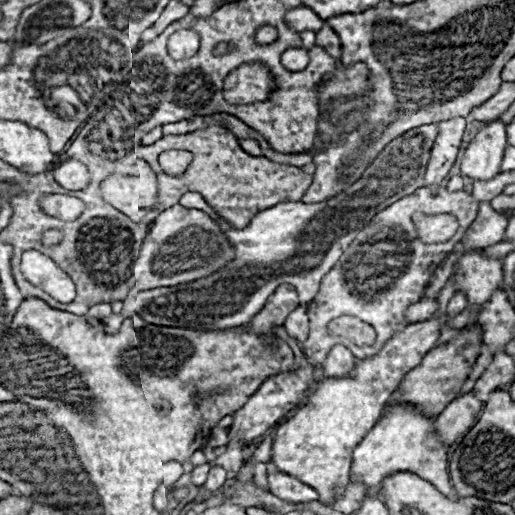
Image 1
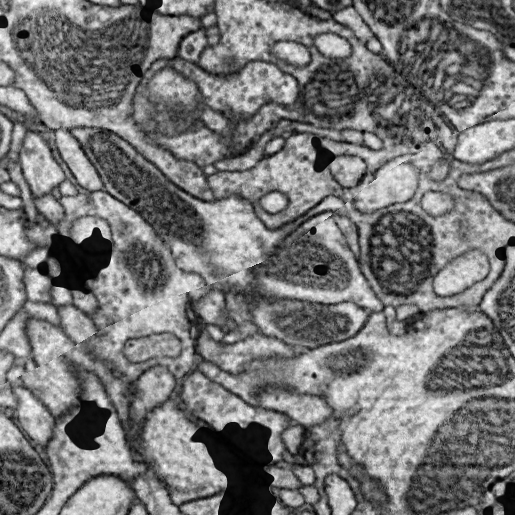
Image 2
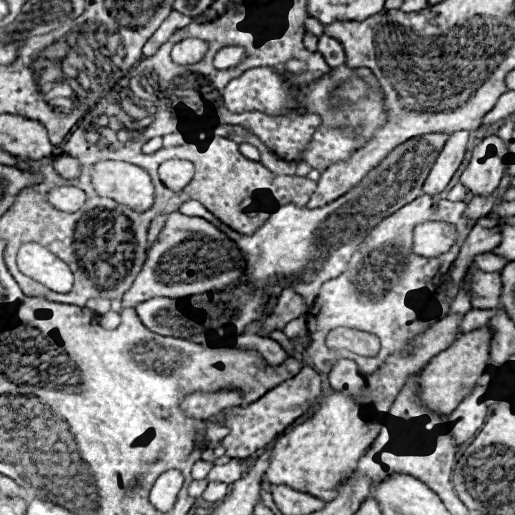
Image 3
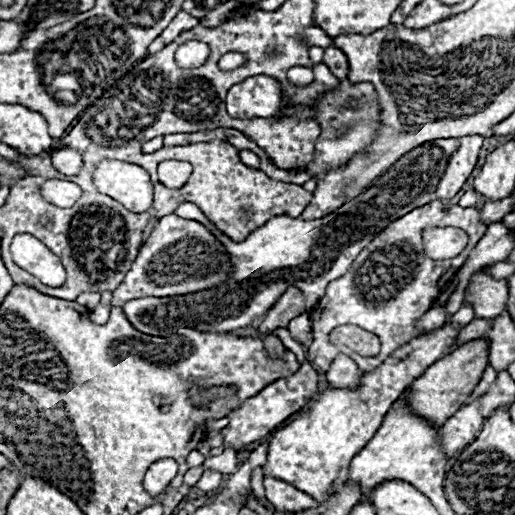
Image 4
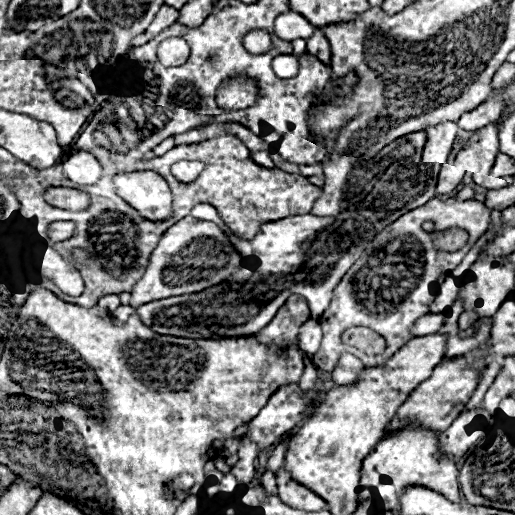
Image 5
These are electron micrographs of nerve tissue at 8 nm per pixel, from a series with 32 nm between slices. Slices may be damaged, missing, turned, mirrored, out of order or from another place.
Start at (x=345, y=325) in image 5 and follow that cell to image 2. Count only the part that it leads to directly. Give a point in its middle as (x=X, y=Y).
(x=137, y=287)

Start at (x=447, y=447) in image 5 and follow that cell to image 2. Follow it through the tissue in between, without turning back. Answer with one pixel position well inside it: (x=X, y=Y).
(x=35, y=422)

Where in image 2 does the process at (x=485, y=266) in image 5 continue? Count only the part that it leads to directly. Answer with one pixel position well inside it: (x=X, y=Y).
(x=37, y=284)

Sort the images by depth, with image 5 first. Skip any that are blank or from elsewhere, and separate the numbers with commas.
5, 1, 4, 3, 2

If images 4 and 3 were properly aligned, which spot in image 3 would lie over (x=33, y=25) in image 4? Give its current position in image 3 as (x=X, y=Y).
(x=26, y=33)

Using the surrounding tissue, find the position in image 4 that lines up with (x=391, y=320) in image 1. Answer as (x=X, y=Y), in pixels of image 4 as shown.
(x=395, y=331)

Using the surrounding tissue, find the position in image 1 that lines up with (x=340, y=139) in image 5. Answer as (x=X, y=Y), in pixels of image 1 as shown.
(x=349, y=132)

